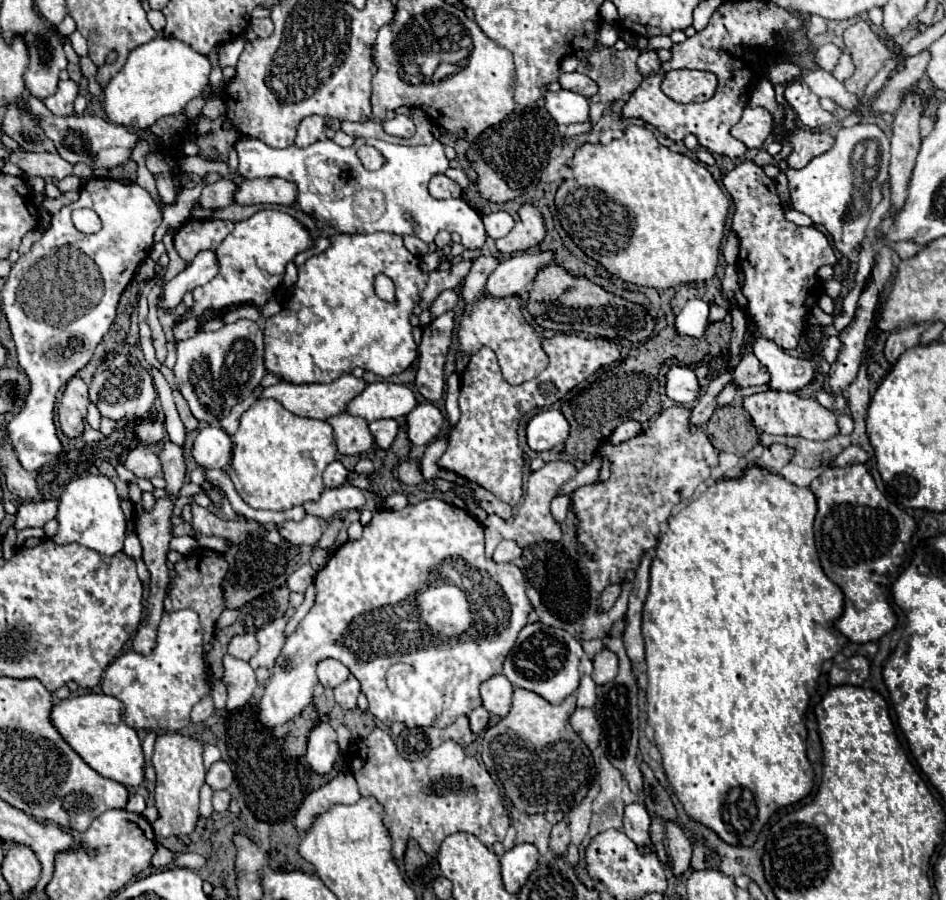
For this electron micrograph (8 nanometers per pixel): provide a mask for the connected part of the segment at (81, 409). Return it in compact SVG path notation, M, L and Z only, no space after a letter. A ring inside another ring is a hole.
M73 376L67 382L67 388L61 394L61 400L59 400L59 406L57 406L57 418L59 418L61 432L69 440L77 438L83 432L87 404L89 404L87 384L81 378Z

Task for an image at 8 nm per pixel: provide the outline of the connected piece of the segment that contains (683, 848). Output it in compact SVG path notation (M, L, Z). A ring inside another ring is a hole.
M669 824L669 828L667 828L667 854L669 854L673 874L683 876L683 872L689 870L691 844L685 838L685 834L681 832L681 828L677 828L675 824Z

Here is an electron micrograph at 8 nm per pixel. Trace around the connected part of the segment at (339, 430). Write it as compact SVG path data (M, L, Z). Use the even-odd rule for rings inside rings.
M341 412L327 418L327 422L333 428L333 438L339 448L339 454L355 456L361 452L373 452L373 436L365 420Z

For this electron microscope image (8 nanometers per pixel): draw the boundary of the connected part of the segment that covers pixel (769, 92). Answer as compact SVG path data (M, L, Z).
M757 80L749 92L749 106L763 106L773 112L775 120L781 122L785 118L785 108L775 100L775 90L769 80Z

